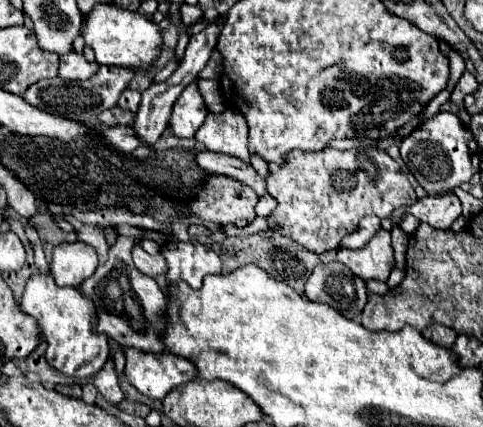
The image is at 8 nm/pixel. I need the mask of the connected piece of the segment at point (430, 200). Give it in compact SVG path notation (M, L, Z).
M443 193L443 195L427 195L419 199L415 205L407 209L397 209L391 219L381 221L383 229L391 229L391 223L399 223L403 213L415 215L419 221L429 223L437 229L449 229L455 219L461 217L461 201L455 193Z

